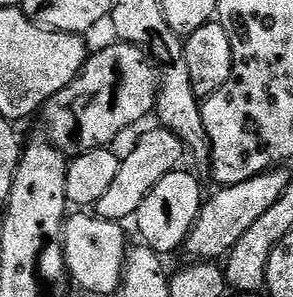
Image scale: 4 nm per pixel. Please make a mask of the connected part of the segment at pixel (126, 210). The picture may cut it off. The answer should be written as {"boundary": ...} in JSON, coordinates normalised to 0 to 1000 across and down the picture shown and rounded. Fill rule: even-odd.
{"boundary":[[[536,438],[502,444],[457,488],[454,512],[413,535],[413,566],[392,609],[372,626],[365,650],[352,650],[352,663],[338,663],[338,677],[324,690],[328,721],[341,724],[348,737],[451,741],[468,721],[474,690],[488,690],[502,650],[515,650],[515,636],[529,636],[529,623],[543,623],[543,609],[556,609],[556,596],[570,596],[570,582],[601,576],[621,559],[618,532],[635,532],[638,512],[631,492],[611,475],[611,461],[590,441]]]}

